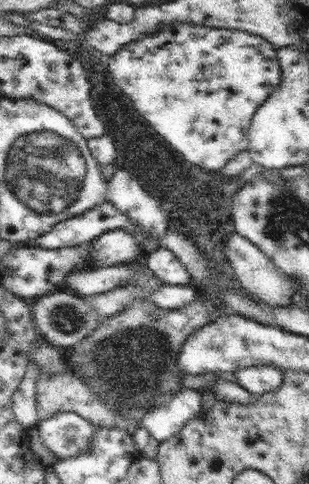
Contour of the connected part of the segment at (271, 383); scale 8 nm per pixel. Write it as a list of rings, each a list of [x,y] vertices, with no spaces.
[[[252,365],[242,368],[235,372],[234,381],[253,396],[277,391],[283,383],[283,372],[273,365]]]

